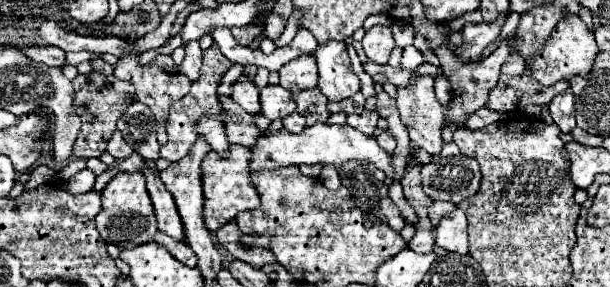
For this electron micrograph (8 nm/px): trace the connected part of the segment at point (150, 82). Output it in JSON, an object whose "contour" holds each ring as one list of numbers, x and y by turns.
{"contour":[[126,53,118,57,118,63,114,65,114,75,118,79,130,81,134,85,134,89,136,89,136,101,140,101,140,103,150,107,150,111,154,113,154,119,156,119,158,143,164,145,166,143,164,123,166,123,166,117,168,117,168,109,170,109,170,105,174,101,182,99,186,95,186,91,190,91,190,79,186,79,186,75,182,75,182,73,166,73,156,63,142,65,140,63,140,55,126,55]]}

